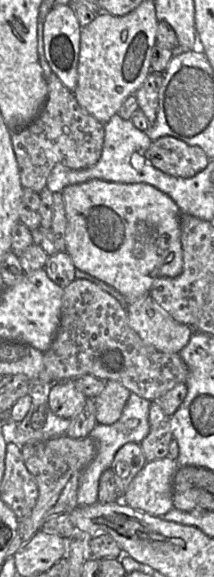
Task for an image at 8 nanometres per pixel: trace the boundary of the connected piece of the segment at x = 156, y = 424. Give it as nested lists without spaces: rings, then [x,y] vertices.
[[[157,400],[151,401],[149,424],[149,434],[140,443],[147,462],[168,456],[169,445],[174,438],[170,417],[164,413]]]

